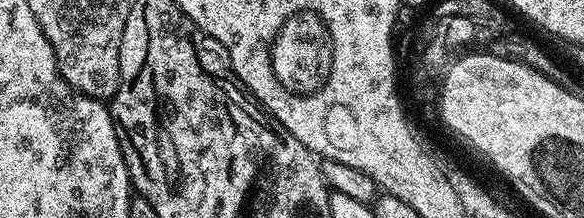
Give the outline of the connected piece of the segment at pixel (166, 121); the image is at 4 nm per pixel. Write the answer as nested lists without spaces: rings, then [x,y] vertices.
[[[126,17],[126,29],[122,29],[120,46],[120,84],[116,96],[110,100],[110,110],[133,188],[139,192],[143,187],[148,189],[150,185],[162,185],[166,193],[164,197],[180,199],[178,193],[182,193],[184,169],[174,135],[170,131],[170,111],[174,111],[172,99],[168,101],[168,97],[156,85],[130,85],[132,81],[156,81],[158,67],[150,63],[150,57],[154,55],[152,51],[148,27],[140,25],[134,29],[130,17]]]

